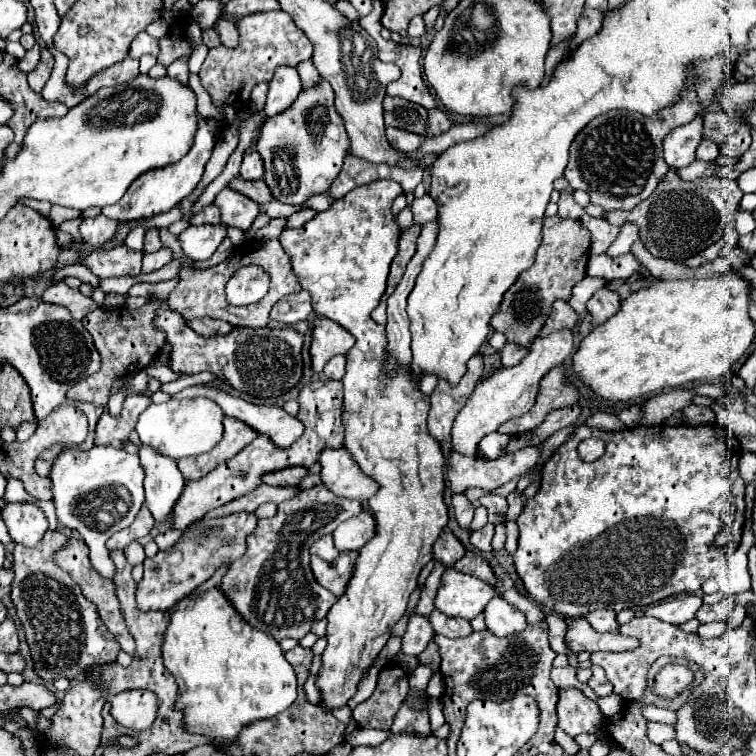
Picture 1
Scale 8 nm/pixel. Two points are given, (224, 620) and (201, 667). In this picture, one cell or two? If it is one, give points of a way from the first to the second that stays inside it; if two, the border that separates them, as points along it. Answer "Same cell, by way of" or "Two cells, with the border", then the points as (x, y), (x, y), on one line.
Same cell, by way of (215, 644)

